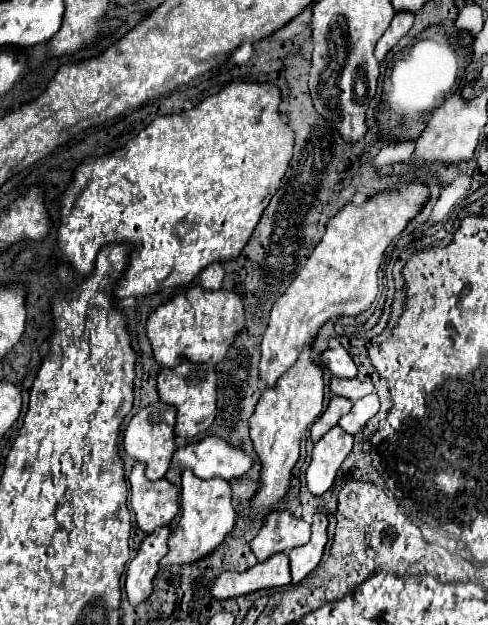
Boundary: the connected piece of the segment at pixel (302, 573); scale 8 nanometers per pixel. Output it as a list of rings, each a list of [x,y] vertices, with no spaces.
[[[315,513],[313,525],[311,525],[311,541],[291,549],[289,553],[293,585],[305,579],[317,567],[317,563],[321,561],[325,543],[327,543],[327,517],[323,513]]]

